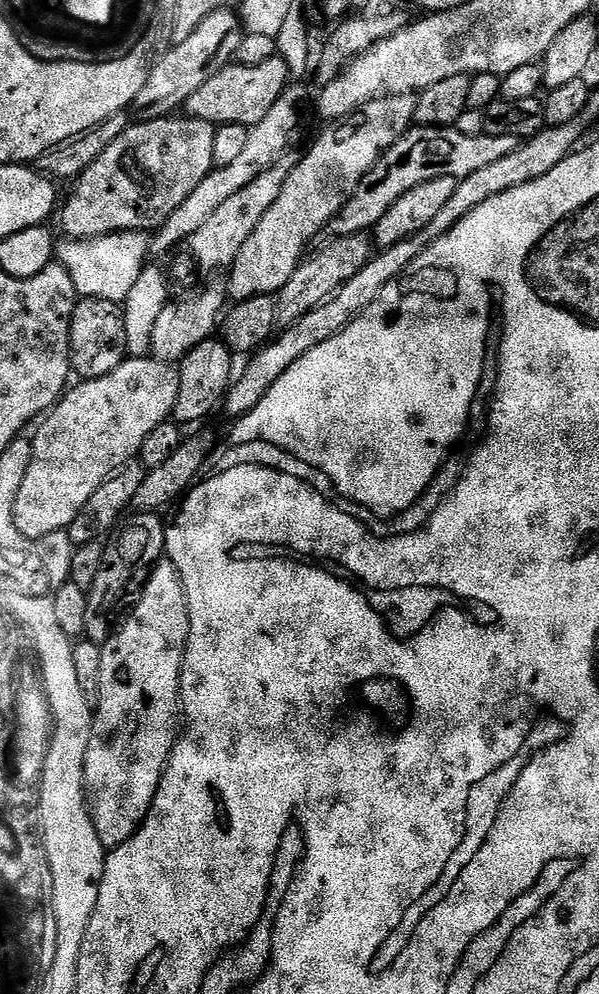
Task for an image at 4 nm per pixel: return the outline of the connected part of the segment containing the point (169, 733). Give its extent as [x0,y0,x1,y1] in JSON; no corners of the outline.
[84,558,188,850]

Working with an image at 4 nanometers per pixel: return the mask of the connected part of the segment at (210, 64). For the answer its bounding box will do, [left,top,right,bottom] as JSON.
[134,8,245,120]

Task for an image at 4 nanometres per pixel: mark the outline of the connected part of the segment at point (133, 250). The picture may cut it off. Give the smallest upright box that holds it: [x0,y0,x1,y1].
[57,232,151,304]

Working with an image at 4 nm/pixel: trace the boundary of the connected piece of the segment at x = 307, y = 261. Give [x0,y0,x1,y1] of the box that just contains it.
[276,235,374,326]

